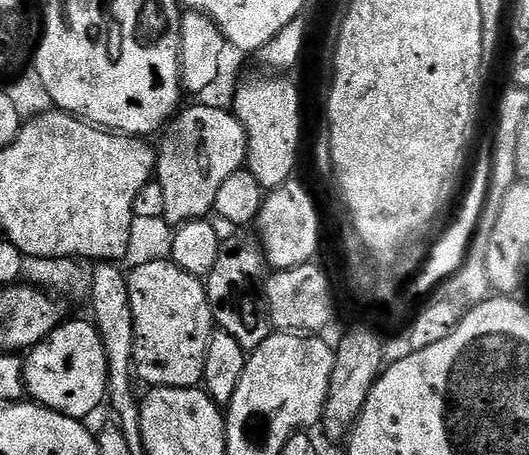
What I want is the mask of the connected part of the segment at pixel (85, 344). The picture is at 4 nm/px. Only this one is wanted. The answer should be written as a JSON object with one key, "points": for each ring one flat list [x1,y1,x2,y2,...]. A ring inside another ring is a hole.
{"points":[[91,320,67,321,57,325,49,337,27,350,24,357,24,391,37,405,44,405,67,417,88,419,100,404,105,404,108,395,107,355,99,331]]}

